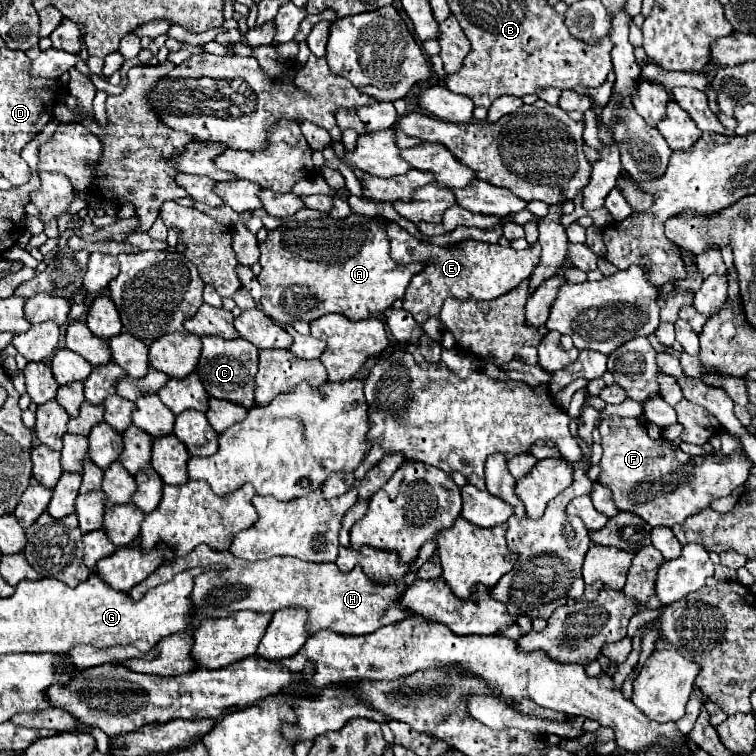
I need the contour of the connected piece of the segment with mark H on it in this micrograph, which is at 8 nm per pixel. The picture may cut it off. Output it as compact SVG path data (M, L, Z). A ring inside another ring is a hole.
M199 545L187 553L187 569L191 567L207 569L195 579L195 589L191 595L195 605L195 625L199 625L203 619L225 617L241 609L273 613L285 607L305 607L309 611L309 635L315 635L319 629L331 629L343 635L367 635L385 625L403 621L413 615L413 611L399 607L399 595L403 595L403 591L397 589L397 583L409 587L419 579L435 579L441 575L437 557L423 563L417 571L409 571L399 581L389 581L385 585L369 579L361 567L353 567L351 571L343 573L339 571L337 563L307 563L291 557L271 557L251 563L235 557L231 551L215 551L207 545ZM213 563L225 563L227 569L217 571L211 567Z

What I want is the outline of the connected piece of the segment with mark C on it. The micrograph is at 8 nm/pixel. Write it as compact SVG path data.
M207 335L207 337L201 337L201 341L203 341L203 351L201 351L201 359L197 365L197 375L201 377L201 383L205 391L209 393L209 397L225 399L225 401L243 405L245 409L255 407L253 389L255 389L255 373L259 365L257 347L245 339L227 341L219 335L215 337Z

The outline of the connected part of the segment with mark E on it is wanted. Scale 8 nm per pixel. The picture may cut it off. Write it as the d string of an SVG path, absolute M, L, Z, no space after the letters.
M387 223L387 235L391 241L391 257L397 263L407 265L413 261L427 259L427 267L411 279L411 285L407 287L403 299L403 309L407 309L417 323L425 323L429 317L439 317L441 305L447 297L455 297L461 301L467 297L473 297L477 301L491 301L509 293L533 273L541 255L539 243L529 245L525 251L515 251L511 247L491 243L479 243L473 239L459 243L455 247L433 247L417 241L397 223Z

